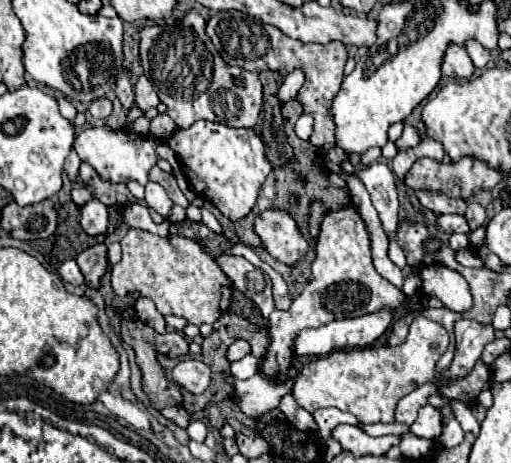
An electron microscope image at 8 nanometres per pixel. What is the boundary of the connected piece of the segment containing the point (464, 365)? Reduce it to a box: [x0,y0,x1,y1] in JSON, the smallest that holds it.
[441,318,495,380]

